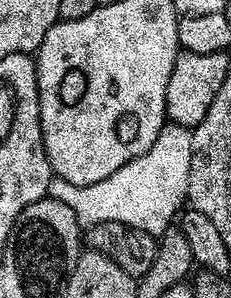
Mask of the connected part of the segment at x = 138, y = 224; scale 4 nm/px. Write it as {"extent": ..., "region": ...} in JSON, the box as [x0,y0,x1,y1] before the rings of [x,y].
{"extent":[48,122,192,238],"region":[[[167,122],[163,124],[156,142],[152,142],[144,154],[120,166],[116,174],[108,174],[104,182],[92,182],[92,186],[72,186],[72,182],[54,178],[50,181],[48,195],[64,202],[64,206],[76,214],[78,223],[83,226],[120,222],[158,238],[175,223],[180,209],[187,203],[188,170],[192,170],[192,131]]]}

